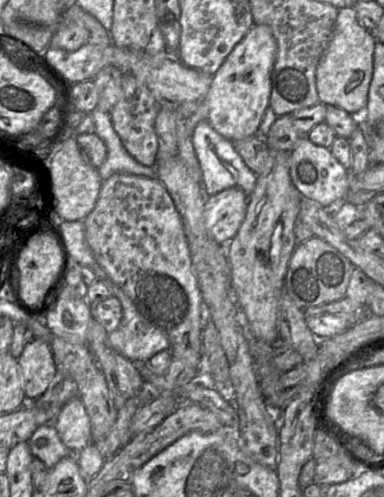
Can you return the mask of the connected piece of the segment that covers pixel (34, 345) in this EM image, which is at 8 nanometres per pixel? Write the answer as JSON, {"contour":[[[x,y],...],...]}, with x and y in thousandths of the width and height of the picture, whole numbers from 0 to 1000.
{"contour":[[[83,682],[47,720],[70,809],[91,807],[138,767],[148,738],[125,686]]]}

